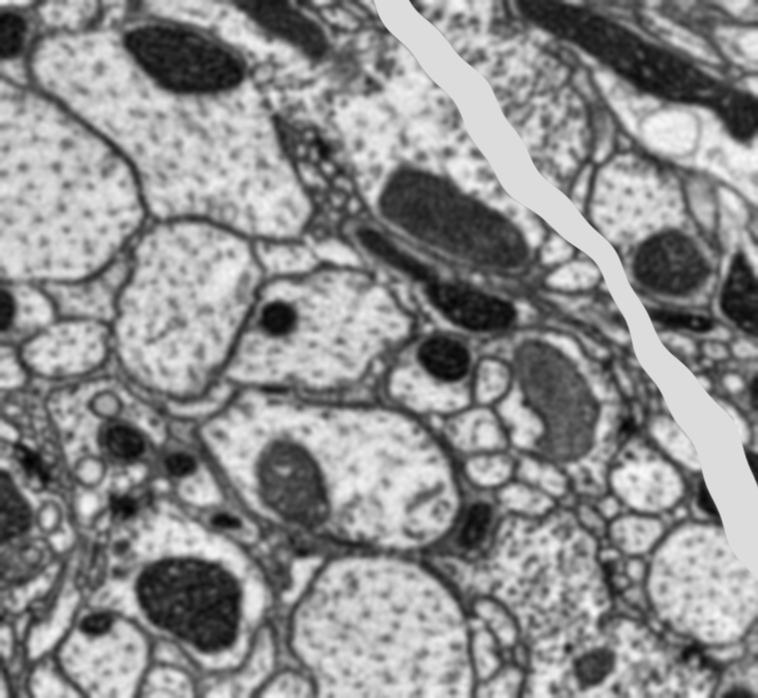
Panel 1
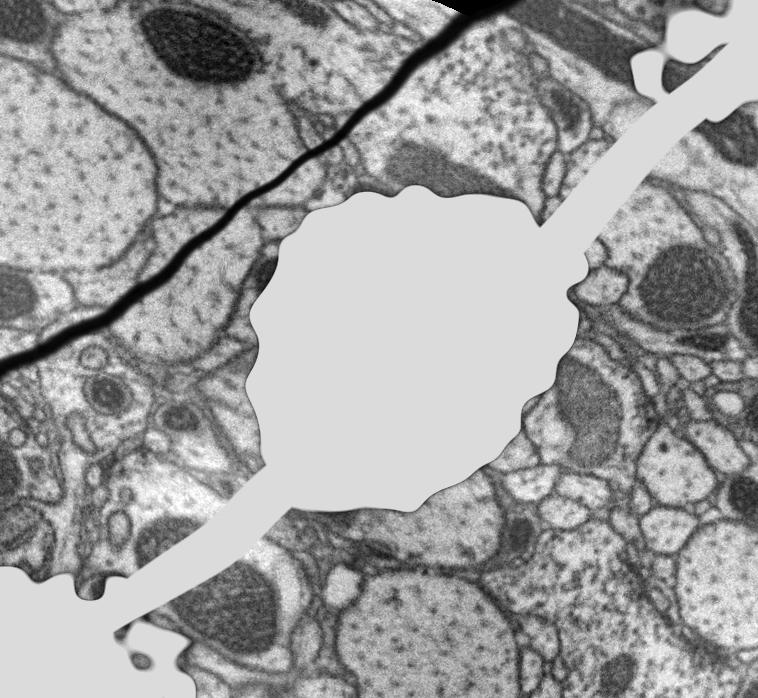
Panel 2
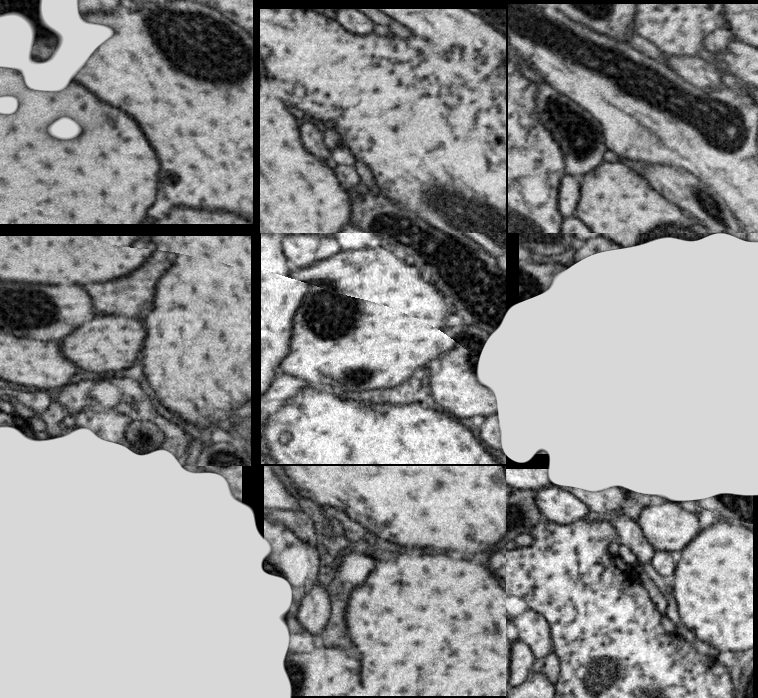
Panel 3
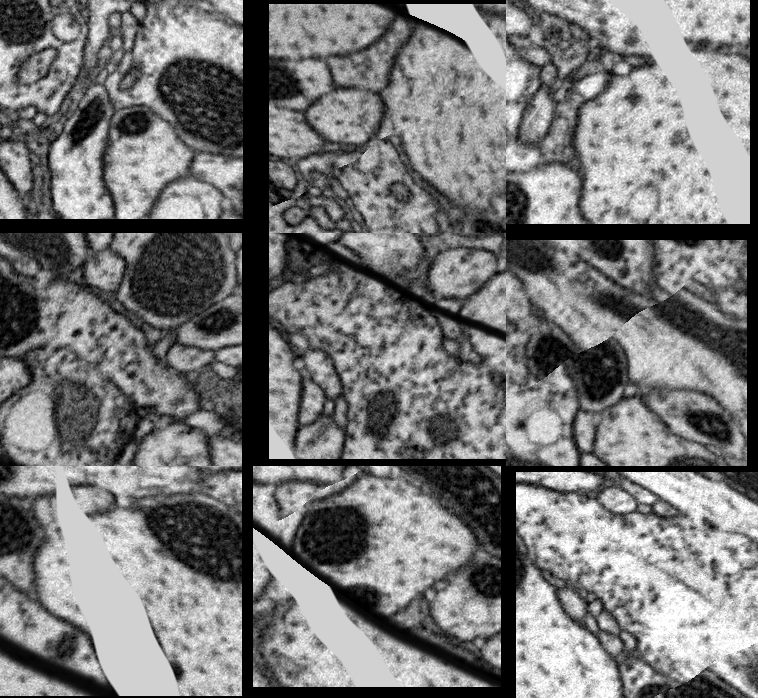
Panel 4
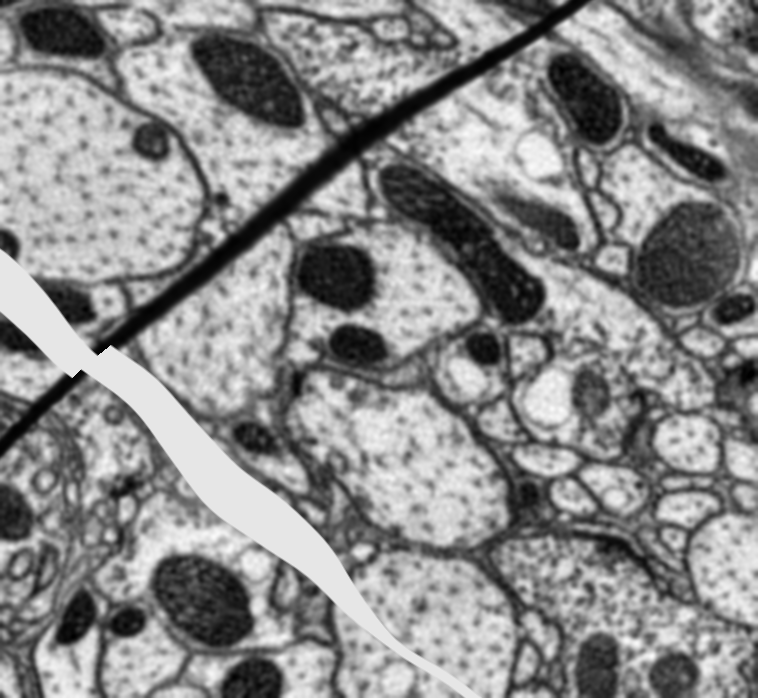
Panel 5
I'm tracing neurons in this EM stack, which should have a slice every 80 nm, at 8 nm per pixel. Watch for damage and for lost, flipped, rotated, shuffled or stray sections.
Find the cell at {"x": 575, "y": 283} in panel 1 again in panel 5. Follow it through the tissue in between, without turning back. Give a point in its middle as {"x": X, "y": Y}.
{"x": 614, "y": 259}

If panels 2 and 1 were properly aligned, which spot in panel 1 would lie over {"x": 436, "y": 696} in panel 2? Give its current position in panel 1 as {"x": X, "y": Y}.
{"x": 392, "y": 684}

